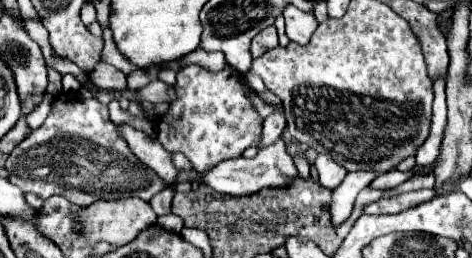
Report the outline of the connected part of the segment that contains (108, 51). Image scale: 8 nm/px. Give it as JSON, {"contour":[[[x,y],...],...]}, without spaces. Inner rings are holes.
{"contour":[[[102,25],[102,30],[103,39],[105,41],[101,54],[102,61],[113,65],[117,69],[121,70],[126,76],[128,76],[132,72],[133,66],[125,57],[123,57],[118,49],[116,49],[117,47],[112,38],[112,31],[110,28]]]}

